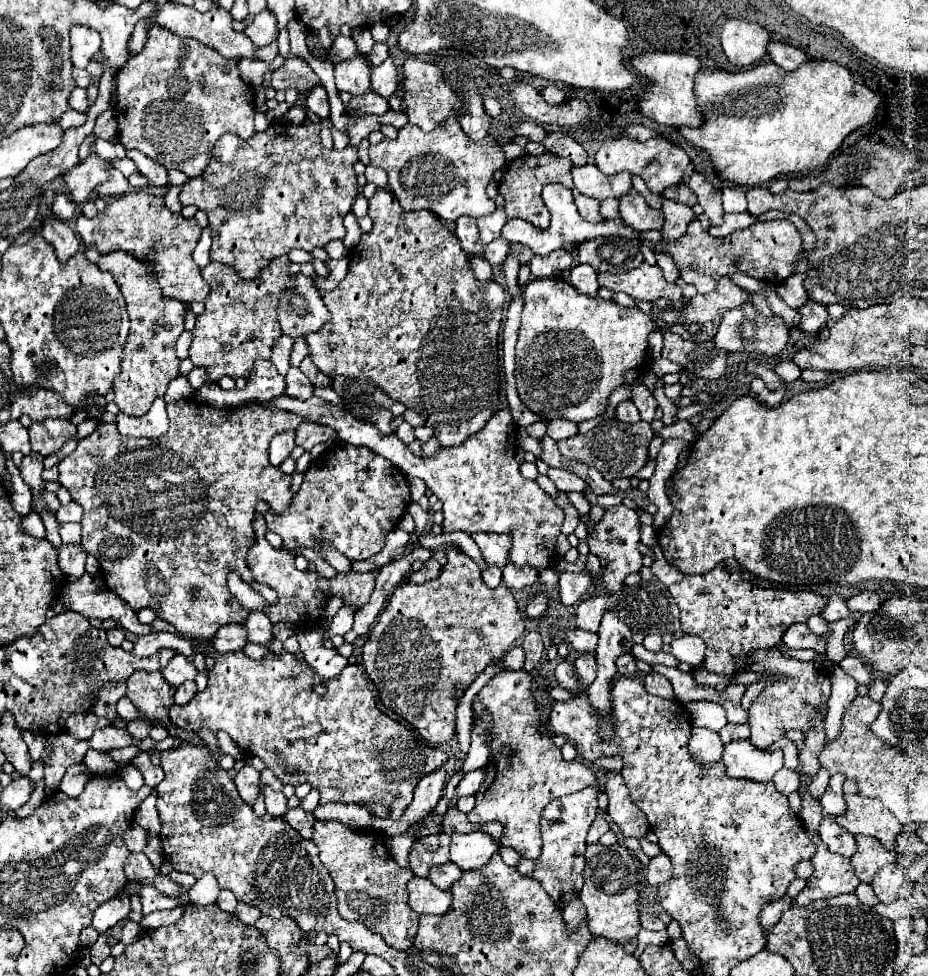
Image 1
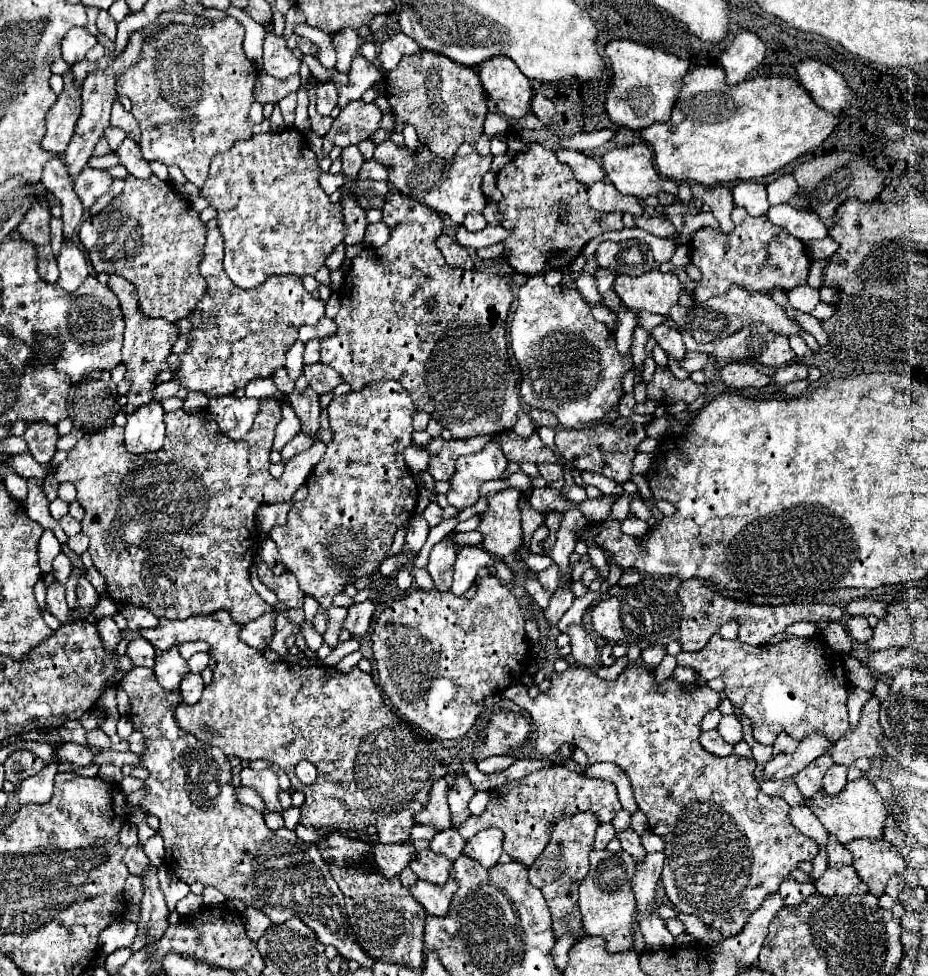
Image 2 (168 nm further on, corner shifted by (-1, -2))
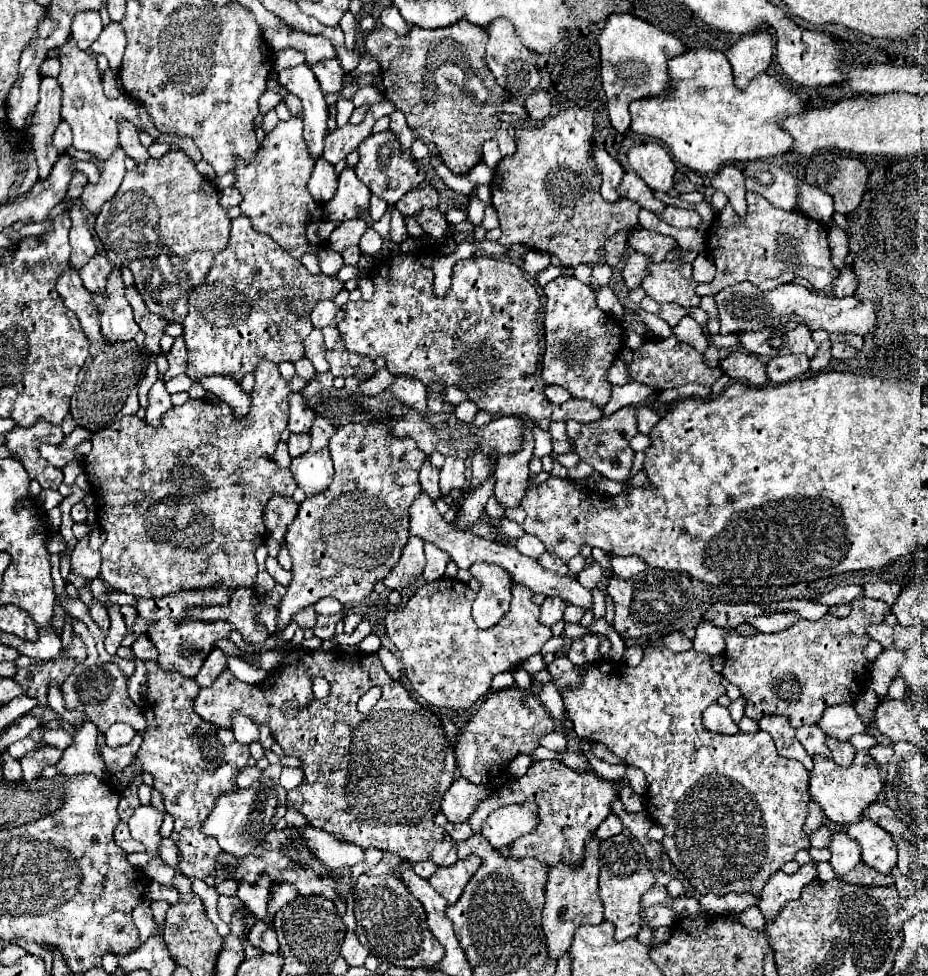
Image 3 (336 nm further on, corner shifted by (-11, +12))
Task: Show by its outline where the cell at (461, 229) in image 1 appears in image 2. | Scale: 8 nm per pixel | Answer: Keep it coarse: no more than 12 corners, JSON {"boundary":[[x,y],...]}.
{"boundary":[[469,213],[463,227],[481,231],[487,221],[481,213]]}

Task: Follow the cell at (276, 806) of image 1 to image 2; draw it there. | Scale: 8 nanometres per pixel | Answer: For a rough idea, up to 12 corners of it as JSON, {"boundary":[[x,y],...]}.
{"boundary":[[239,785],[235,789],[243,805],[259,813],[265,811],[261,795],[251,787]]}

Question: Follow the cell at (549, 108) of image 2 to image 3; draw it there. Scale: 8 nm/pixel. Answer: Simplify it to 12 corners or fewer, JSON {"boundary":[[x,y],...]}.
{"boundary":[[547,89],[535,91],[525,109],[531,119],[545,119],[551,113],[553,97]]}

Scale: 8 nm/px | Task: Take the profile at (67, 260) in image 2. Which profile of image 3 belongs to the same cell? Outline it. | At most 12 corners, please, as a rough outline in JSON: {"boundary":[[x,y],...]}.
{"boundary":[[95,253],[79,277],[91,293],[105,293],[103,281],[111,273],[105,255]]}

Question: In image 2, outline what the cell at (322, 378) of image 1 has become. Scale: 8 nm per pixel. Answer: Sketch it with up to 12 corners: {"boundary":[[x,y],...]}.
{"boundary":[[323,363],[305,365],[309,385],[319,393],[331,393],[341,375]]}

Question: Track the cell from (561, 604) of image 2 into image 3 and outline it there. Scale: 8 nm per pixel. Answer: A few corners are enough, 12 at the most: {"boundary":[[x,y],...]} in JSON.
{"boundary":[[547,597],[539,619],[553,625],[563,619],[567,601]]}

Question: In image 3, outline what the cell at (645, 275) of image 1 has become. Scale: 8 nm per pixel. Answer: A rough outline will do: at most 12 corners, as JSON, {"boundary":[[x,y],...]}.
{"boundary":[[689,263],[647,265],[641,287],[657,303],[699,305]]}

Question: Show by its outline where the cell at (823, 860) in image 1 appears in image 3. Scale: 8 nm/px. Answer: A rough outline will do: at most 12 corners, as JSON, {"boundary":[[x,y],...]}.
{"boundary":[[859,863],[841,879],[855,885],[893,885],[891,875]]}

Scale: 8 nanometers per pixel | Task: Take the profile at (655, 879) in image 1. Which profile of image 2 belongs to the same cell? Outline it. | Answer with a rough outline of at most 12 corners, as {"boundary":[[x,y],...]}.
{"boundary":[[647,853],[635,865],[637,913],[655,911],[655,887],[663,853]]}

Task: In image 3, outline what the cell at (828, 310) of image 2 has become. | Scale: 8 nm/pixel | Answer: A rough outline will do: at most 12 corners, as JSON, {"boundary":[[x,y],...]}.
{"boundary":[[845,267],[833,281],[829,297],[849,297],[857,289],[857,277]]}

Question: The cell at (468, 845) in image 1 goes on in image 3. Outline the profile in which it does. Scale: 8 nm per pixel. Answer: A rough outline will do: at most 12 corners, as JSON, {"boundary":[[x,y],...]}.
{"boundary":[[533,803],[493,811],[481,827],[501,849],[537,825]]}

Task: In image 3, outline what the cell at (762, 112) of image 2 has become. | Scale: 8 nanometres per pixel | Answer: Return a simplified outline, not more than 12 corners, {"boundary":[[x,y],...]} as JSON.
{"boundary":[[721,51],[669,61],[631,129],[695,173],[791,151],[807,103]]}

